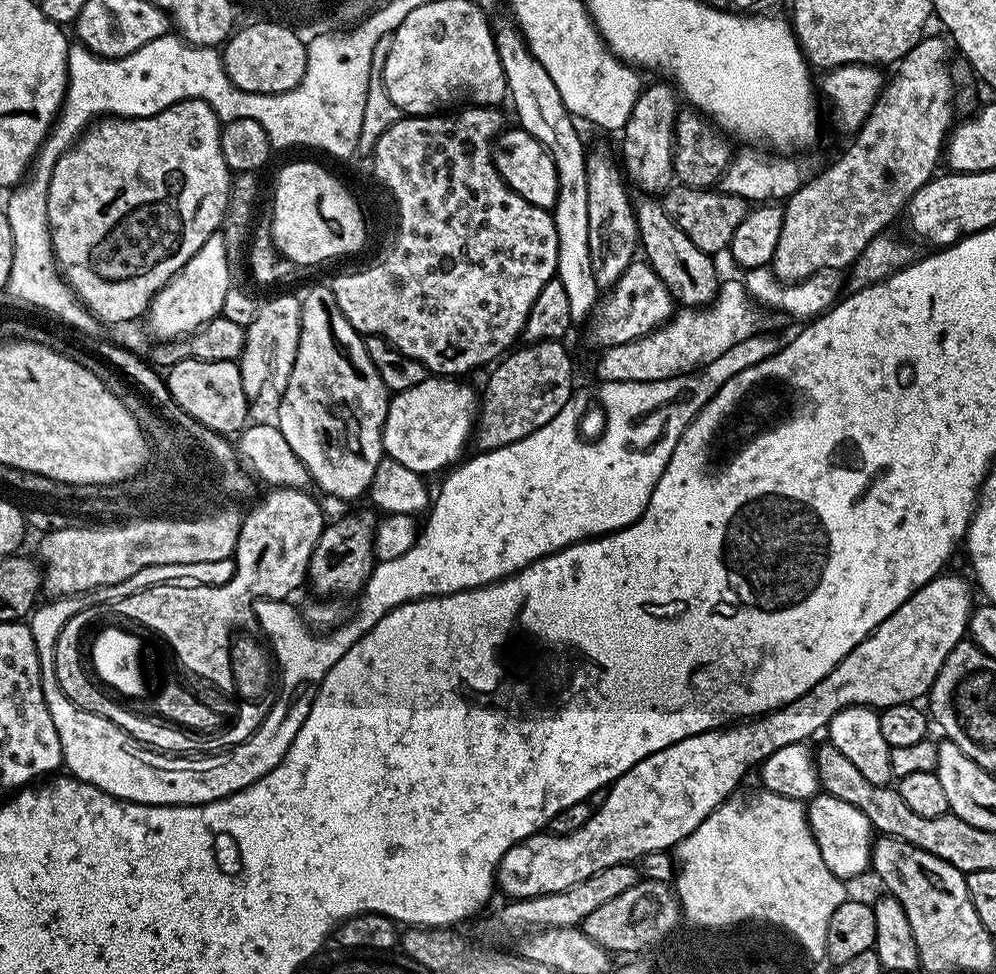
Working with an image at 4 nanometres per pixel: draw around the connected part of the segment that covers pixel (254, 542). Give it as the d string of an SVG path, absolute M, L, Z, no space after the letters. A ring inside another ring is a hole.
M272 488L268 490L268 494L245 516L241 519L238 542L233 552L232 559L235 562L235 574L222 587L231 592L231 596L242 594L247 599L264 599L264 600L285 600L291 597L291 593L300 585L304 584L307 579L309 560L313 556L314 546L317 545L318 538L324 532L326 517L319 504L309 495L310 492L305 489L298 488Z

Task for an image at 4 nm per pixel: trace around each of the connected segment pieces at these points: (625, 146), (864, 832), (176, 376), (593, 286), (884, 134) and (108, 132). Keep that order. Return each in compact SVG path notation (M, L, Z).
M671 83L652 84L641 91L634 102L634 110L630 110L630 118L622 129L624 141L620 144L620 152L624 155L622 168L627 179L632 180L644 194L663 194L673 187L672 175L672 139L678 111L678 93Z
M817 794L807 801L808 821L814 834L814 842L818 842L818 851L822 853L822 862L830 866L830 874L839 880L851 882L855 876L869 871L872 862L872 845L874 829L872 823L850 802L842 802L842 798L834 798L827 794Z
M183 360L167 369L166 379L174 402L178 402L186 414L202 422L202 426L210 426L210 430L225 434L239 433L245 427L250 401L246 390L242 390L242 374L237 361Z
M507 22L495 29L496 49L502 62L502 70L508 83L507 99L512 100L516 111L515 123L523 132L538 138L554 162L558 174L558 194L552 205L552 221L558 230L558 262L555 279L562 282L566 290L566 299L570 302L570 318L574 322L587 321L595 308L602 289L596 284L594 266L590 266L590 217L588 217L586 199L586 170L588 169L589 149L584 149L584 140L580 137L577 121L566 110L558 86L550 79L550 74L530 54L528 44L515 23Z
M925 35L899 60L896 77L885 83L866 122L855 133L856 141L825 172L818 173L813 180L805 179L800 189L783 201L782 234L770 269L784 285L796 284L828 269L850 269L870 240L883 233L889 227L887 224L894 223L896 215L907 209L912 195L937 175L936 163L941 163L942 149L954 124L954 92L952 96L952 76L948 73L950 44L940 36Z
M183 100L153 116L101 118L62 154L62 158L58 158L48 183L48 201L46 202L52 254L61 276L67 280L80 303L96 317L97 321L104 323L105 320L108 324L120 324L123 320L136 320L139 316L141 319L147 313L148 305L156 297L158 290L162 290L162 286L166 286L166 282L170 282L170 278L180 273L182 266L186 266L186 262L190 262L190 258L198 254L206 238L217 235L218 229L224 222L224 211L228 208L228 191L232 188L233 178L233 173L222 158L221 127L222 122L206 102Z

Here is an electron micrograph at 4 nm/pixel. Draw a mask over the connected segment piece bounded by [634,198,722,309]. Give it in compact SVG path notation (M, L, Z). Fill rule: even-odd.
M640 198L634 204L636 213L636 229L640 235L639 247L643 259L662 278L666 290L670 290L673 301L685 309L701 309L709 304L718 294L722 274L709 253L698 250L678 226L666 214L663 203L656 198Z

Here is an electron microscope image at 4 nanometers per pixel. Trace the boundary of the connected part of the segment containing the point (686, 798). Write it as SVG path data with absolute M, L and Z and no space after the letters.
M935 576L926 586L922 586L886 622L877 626L865 640L858 642L818 686L806 690L802 698L789 704L783 704L775 712L767 713L763 718L752 718L735 726L725 726L710 732L694 734L682 738L682 742L674 742L666 746L666 750L658 750L642 762L638 762L626 774L622 774L608 788L606 802L595 809L586 826L574 830L574 834L553 836L537 834L526 838L522 843L515 844L500 860L496 867L496 884L512 900L529 900L532 896L550 894L558 890L566 890L586 878L590 874L598 874L598 870L606 870L606 866L626 864L639 861L641 856L651 852L668 852L684 841L711 812L733 795L732 792L740 784L740 779L748 771L755 769L774 750L782 750L782 746L802 744L811 741L815 732L823 733L828 723L843 708L853 708L862 704L870 708L881 709L899 704L911 704L927 697L932 691L934 678L938 678L938 670L942 670L942 662L958 646L968 631L968 620L972 616L974 601L972 601L973 585L960 576Z

